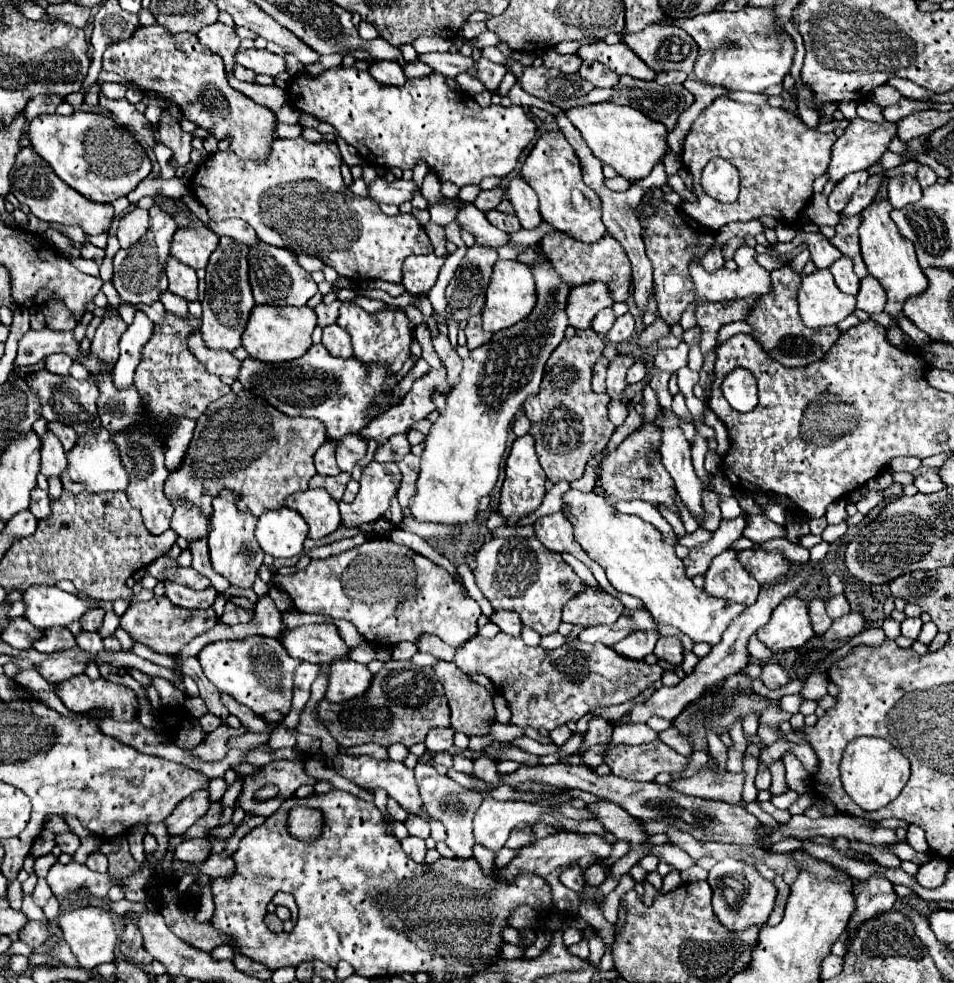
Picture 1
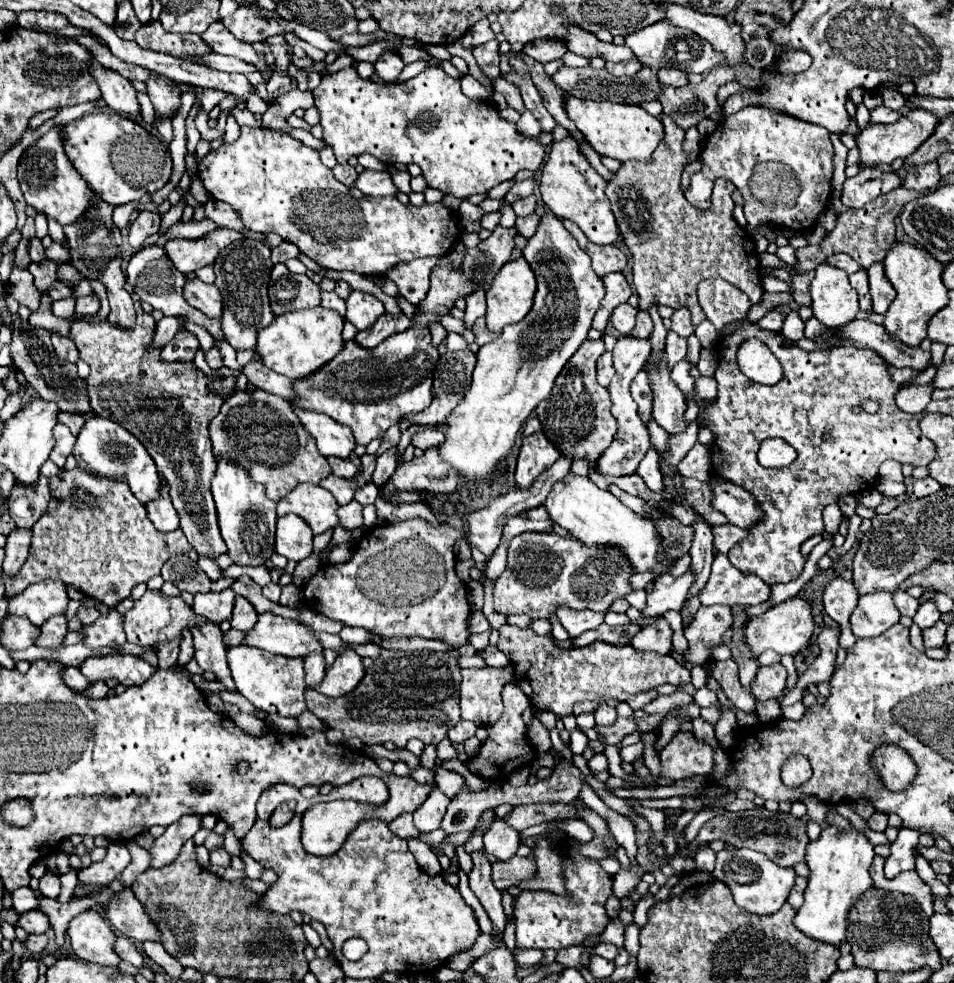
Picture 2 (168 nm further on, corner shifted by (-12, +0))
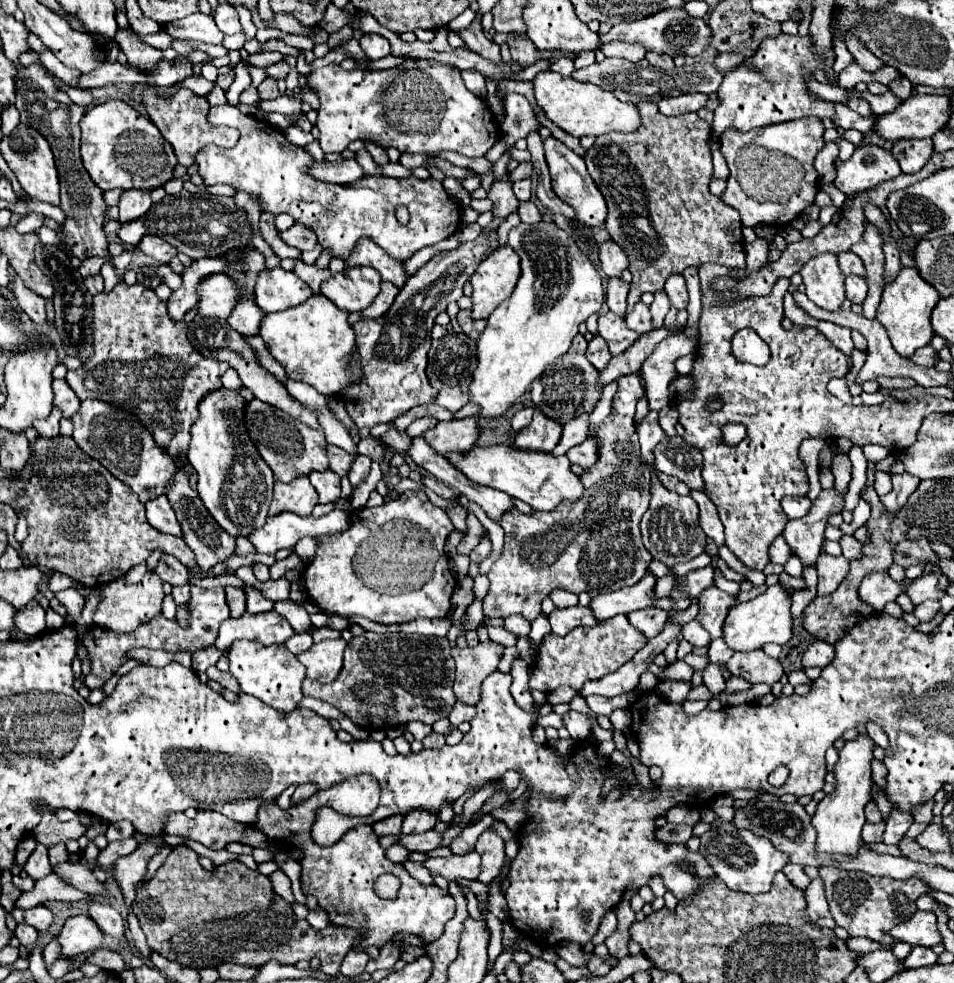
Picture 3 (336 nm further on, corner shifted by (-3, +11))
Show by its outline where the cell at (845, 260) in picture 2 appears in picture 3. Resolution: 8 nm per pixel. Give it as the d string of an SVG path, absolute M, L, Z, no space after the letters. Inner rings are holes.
M839 252L837 254L839 258L839 264L841 264L841 270L845 274L857 274L857 276L865 276L865 268L863 268L863 262L859 260L857 254L853 252Z

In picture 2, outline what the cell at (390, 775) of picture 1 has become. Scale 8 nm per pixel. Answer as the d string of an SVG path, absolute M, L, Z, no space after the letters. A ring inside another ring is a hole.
M440 789L432 791L430 799L422 807L418 807L418 811L414 815L414 825L418 827L418 831L430 833L434 829L440 829L440 823L442 823L448 803L450 803L448 797Z

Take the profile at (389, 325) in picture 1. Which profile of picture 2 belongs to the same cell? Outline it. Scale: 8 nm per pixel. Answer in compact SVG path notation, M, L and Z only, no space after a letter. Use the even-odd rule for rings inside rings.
M350 291L346 297L346 321L350 321L358 331L374 325L374 321L384 313L384 305L372 293Z

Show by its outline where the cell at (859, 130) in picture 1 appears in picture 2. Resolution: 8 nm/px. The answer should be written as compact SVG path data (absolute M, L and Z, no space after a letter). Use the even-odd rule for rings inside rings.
M910 109L908 115L900 117L890 125L868 125L856 139L860 149L860 167L872 167L878 163L892 163L894 159L910 157L936 129L938 117L926 109Z

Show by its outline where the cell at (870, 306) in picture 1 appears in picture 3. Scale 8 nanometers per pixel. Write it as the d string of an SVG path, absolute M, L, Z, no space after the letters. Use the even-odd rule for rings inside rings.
M867 224L867 230L863 234L863 242L855 244L851 252L855 252L863 264L865 264L865 282L869 284L869 294L863 302L863 316L875 318L877 304L881 300L881 290L885 286L883 274L885 274L885 256L881 250L881 234L873 224Z

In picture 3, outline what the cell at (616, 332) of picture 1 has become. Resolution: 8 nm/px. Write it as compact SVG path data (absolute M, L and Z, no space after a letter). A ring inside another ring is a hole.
M637 302L635 308L625 316L625 322L631 330L637 330L637 332L649 332L651 330L651 314L649 314L649 308L643 304L643 302Z

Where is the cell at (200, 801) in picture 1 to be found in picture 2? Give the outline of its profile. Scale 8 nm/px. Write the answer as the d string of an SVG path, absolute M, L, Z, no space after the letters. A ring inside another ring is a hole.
M186 815L184 819L178 819L174 825L166 827L166 833L158 839L154 839L154 845L150 849L150 867L162 869L176 861L182 845L200 829L200 817L198 815Z

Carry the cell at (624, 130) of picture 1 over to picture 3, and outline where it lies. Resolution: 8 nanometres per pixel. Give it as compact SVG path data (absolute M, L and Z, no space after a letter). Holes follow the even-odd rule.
M539 72L533 80L533 88L535 88L537 104L545 110L547 118L575 138L583 138L583 136L597 138L597 136L605 136L607 132L627 134L627 132L635 132L641 124L637 104L621 102L609 90L603 90L595 84L577 82L557 72Z

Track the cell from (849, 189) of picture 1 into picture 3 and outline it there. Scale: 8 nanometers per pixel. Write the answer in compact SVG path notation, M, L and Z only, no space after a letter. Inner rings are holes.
M865 144L857 146L851 160L837 164L837 178L833 184L849 196L861 190L875 188L877 184L897 178L899 174L901 168L891 152L879 146Z

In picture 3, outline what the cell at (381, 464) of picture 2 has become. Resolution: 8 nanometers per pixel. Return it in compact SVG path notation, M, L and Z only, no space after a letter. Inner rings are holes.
M357 456L353 462L353 468L349 472L349 480L351 486L357 486L359 482L363 482L371 472L371 458L369 456Z

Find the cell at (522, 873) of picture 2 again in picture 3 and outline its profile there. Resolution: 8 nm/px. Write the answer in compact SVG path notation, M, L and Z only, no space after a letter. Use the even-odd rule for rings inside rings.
M473 850L463 856L449 856L449 858L427 858L425 868L431 874L441 874L445 880L457 880L457 878L467 878L467 880L477 880L479 876L479 854Z

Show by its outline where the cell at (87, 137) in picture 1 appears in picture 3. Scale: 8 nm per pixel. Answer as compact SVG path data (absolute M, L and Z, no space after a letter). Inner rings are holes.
M107 100L89 108L81 120L81 158L91 180L101 190L153 190L173 176L177 158L157 128L123 100Z

